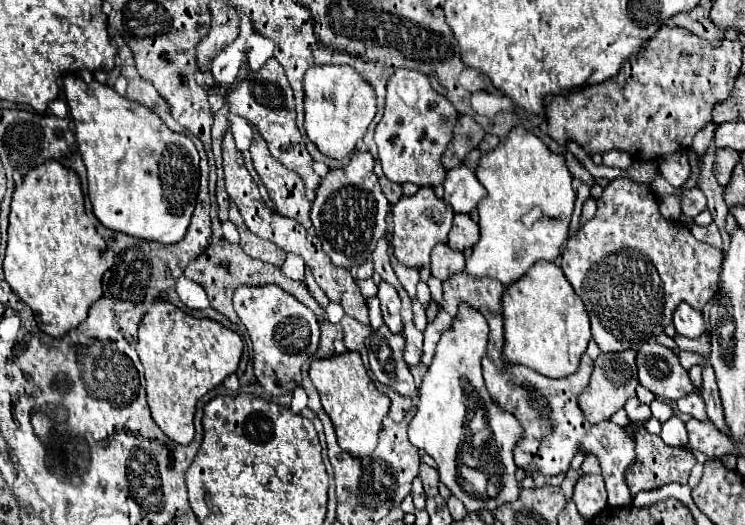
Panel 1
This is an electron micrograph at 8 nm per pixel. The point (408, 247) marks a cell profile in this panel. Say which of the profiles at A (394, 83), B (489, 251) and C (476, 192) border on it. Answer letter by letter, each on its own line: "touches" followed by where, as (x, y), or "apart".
A: touches (427, 185)
B: apart
C: touches (449, 204)

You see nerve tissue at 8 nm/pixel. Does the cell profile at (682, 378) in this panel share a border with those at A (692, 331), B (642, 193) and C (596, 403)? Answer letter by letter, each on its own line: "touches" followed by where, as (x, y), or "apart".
A: apart
B: touches (644, 344)
C: touches (636, 368)

